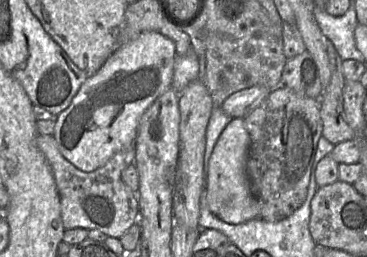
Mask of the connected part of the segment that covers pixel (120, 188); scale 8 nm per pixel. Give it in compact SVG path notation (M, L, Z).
M38 135L37 146L51 167L60 196L61 219L64 229L84 228L99 230L108 236L120 238L139 218L138 196L122 181L121 173L129 165L135 164L135 146L122 150L110 158L102 167L92 172L83 172L66 160L60 153L53 135Z

